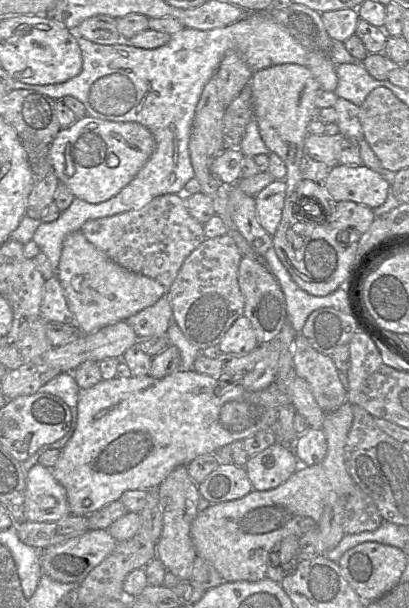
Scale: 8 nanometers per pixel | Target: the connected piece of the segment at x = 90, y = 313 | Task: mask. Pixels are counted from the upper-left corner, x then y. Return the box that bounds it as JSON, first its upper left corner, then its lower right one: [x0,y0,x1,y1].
[56,230,167,335]

